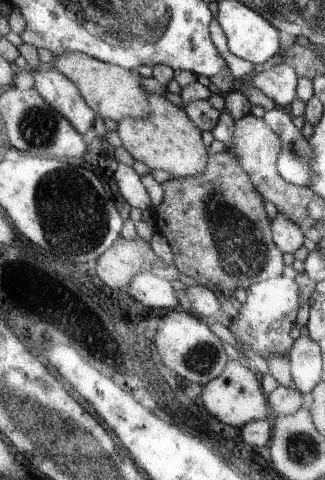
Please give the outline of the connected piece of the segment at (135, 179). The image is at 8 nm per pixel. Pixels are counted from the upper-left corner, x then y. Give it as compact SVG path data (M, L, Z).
M119 163L116 171L114 171L114 178L122 197L131 207L140 210L150 207L148 191L142 185L140 175L134 171L133 167Z

